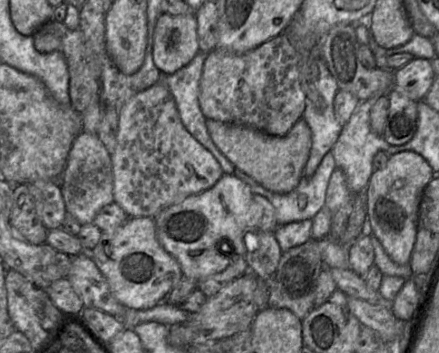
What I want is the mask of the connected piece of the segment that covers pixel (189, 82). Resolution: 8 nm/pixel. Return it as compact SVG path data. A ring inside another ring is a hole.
M198 53L186 66L169 76L163 76L175 100L186 130L219 162L224 174L234 174L235 166L213 143L199 104L200 81L206 53Z

